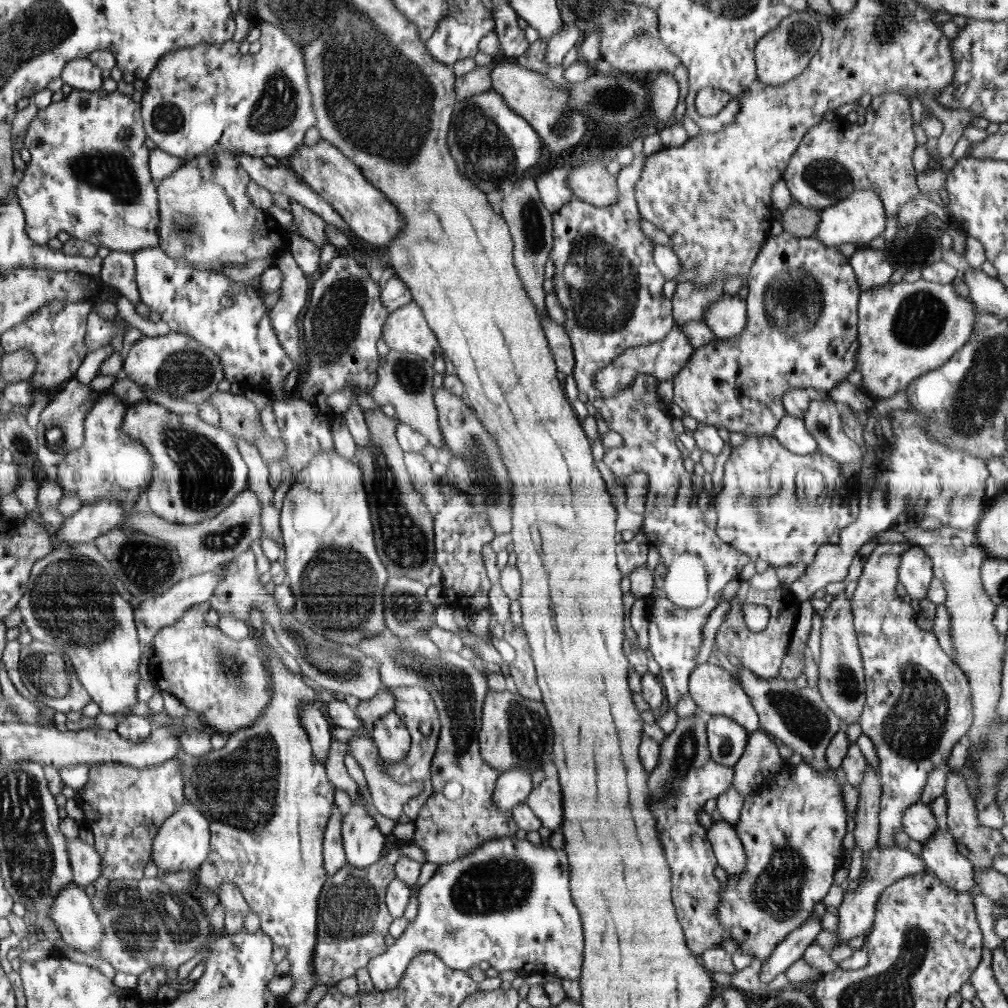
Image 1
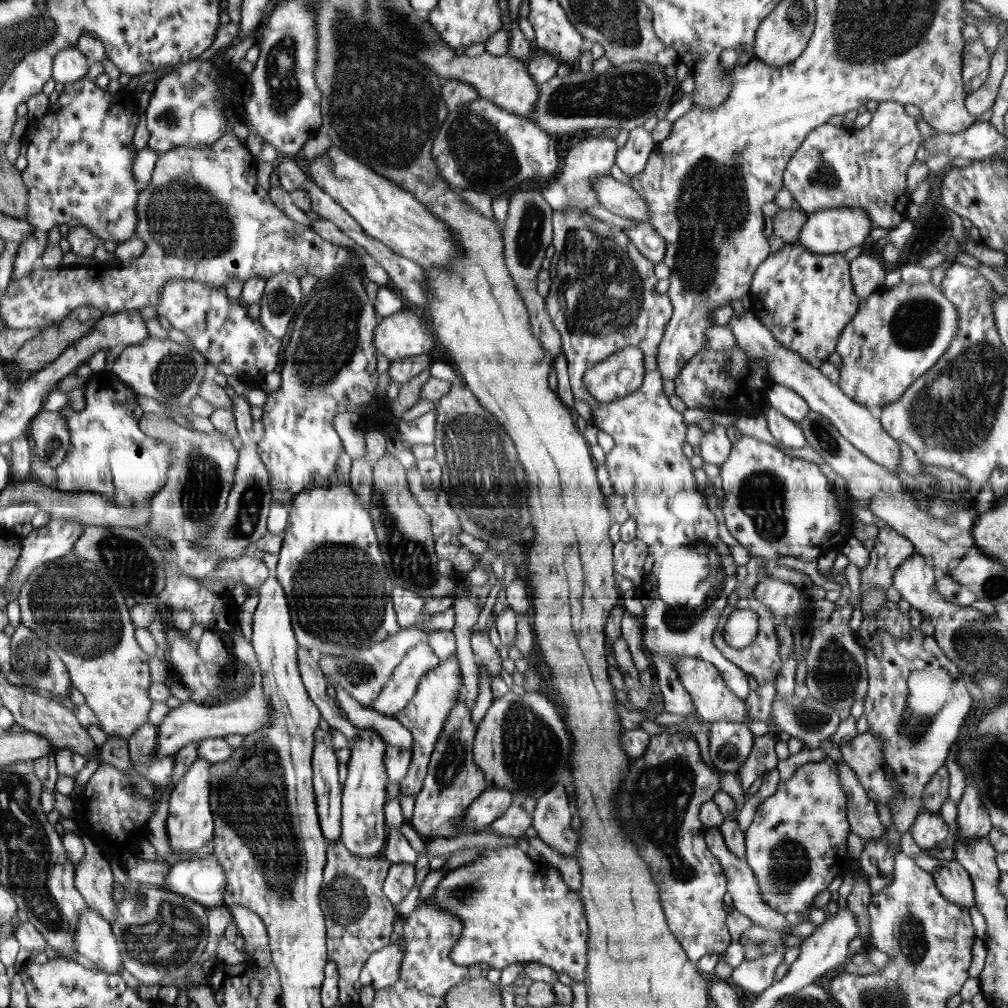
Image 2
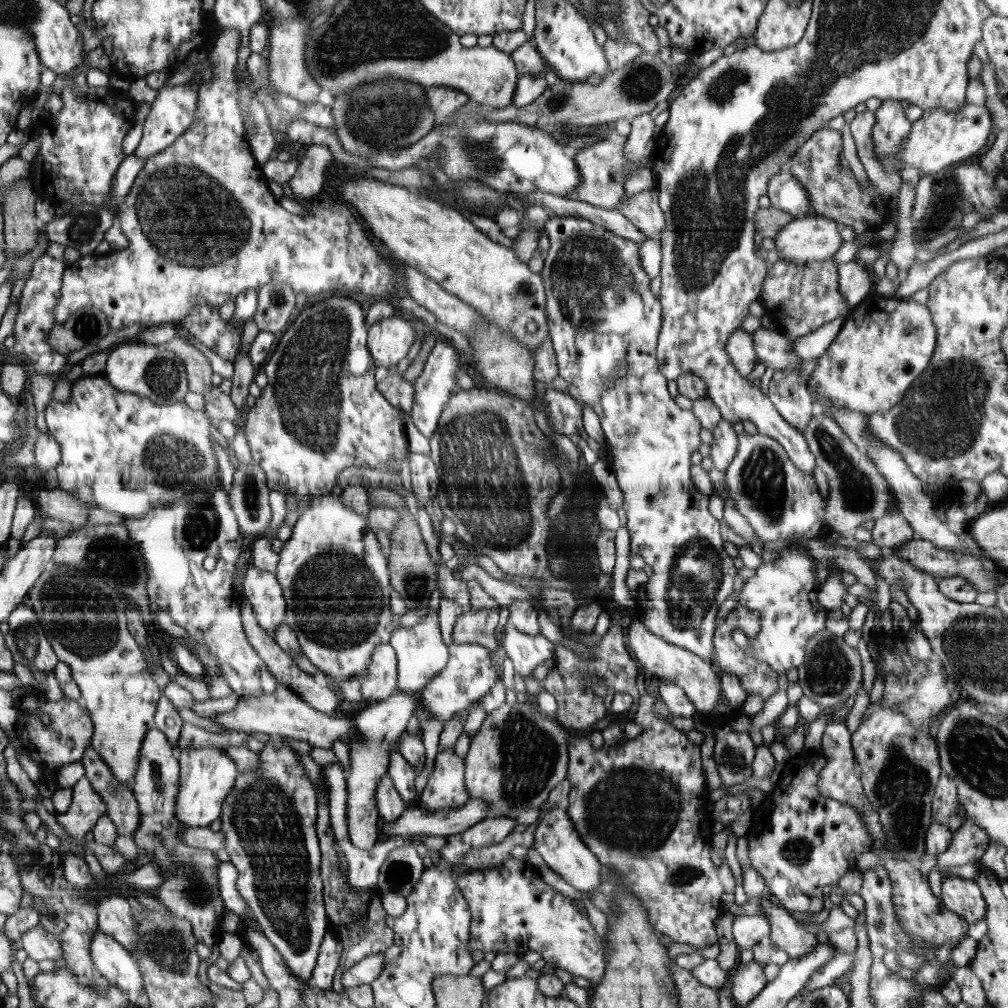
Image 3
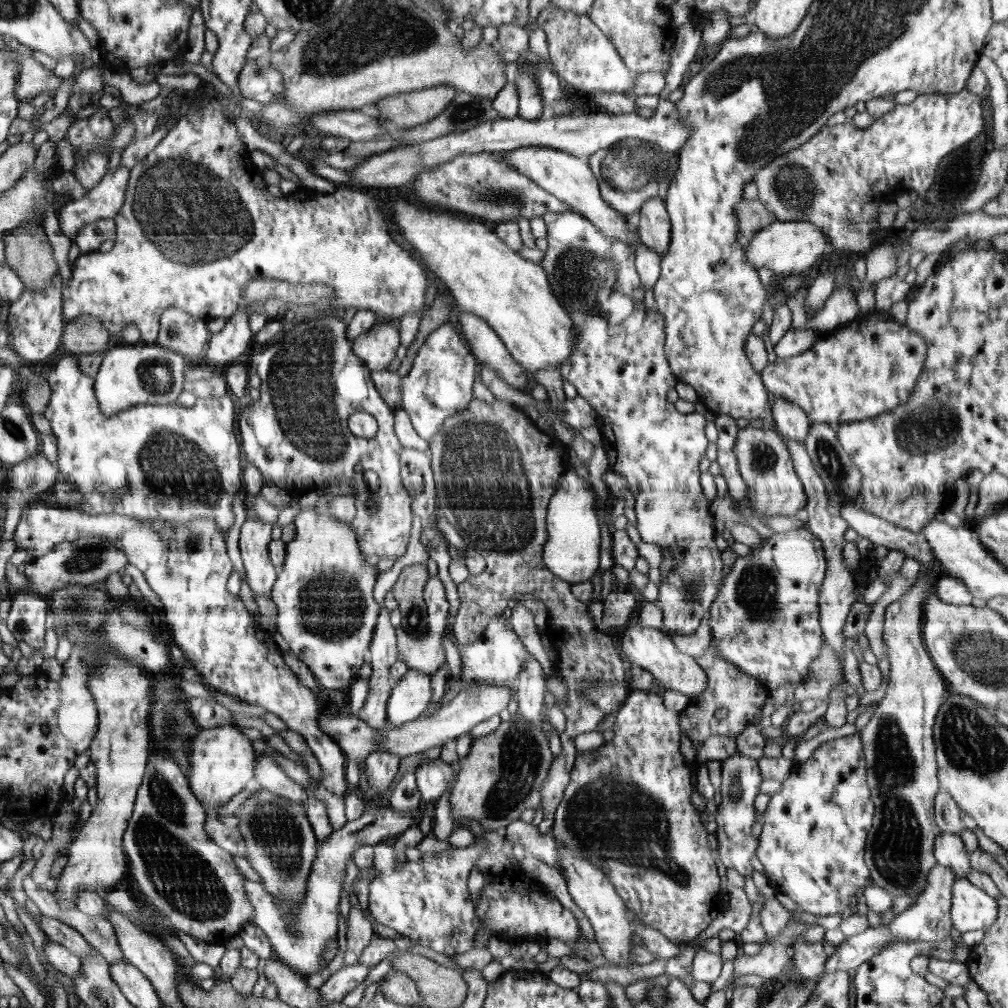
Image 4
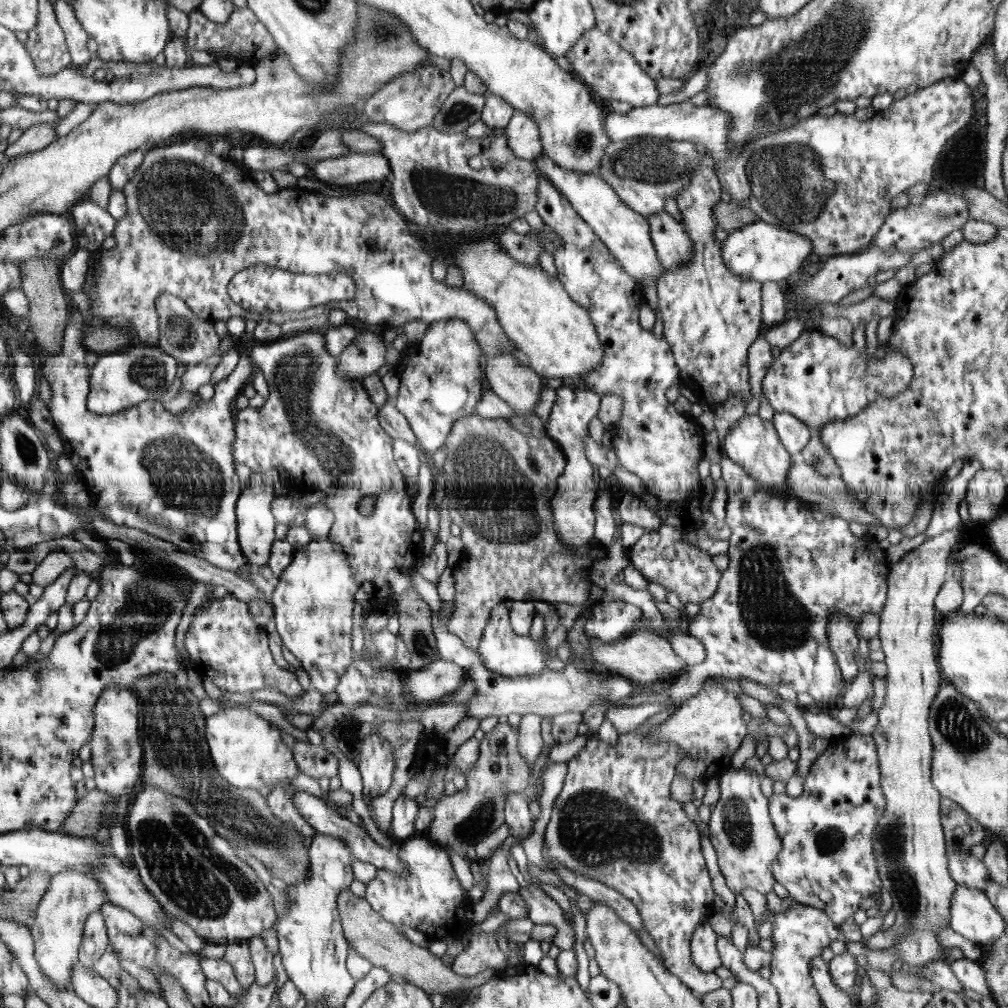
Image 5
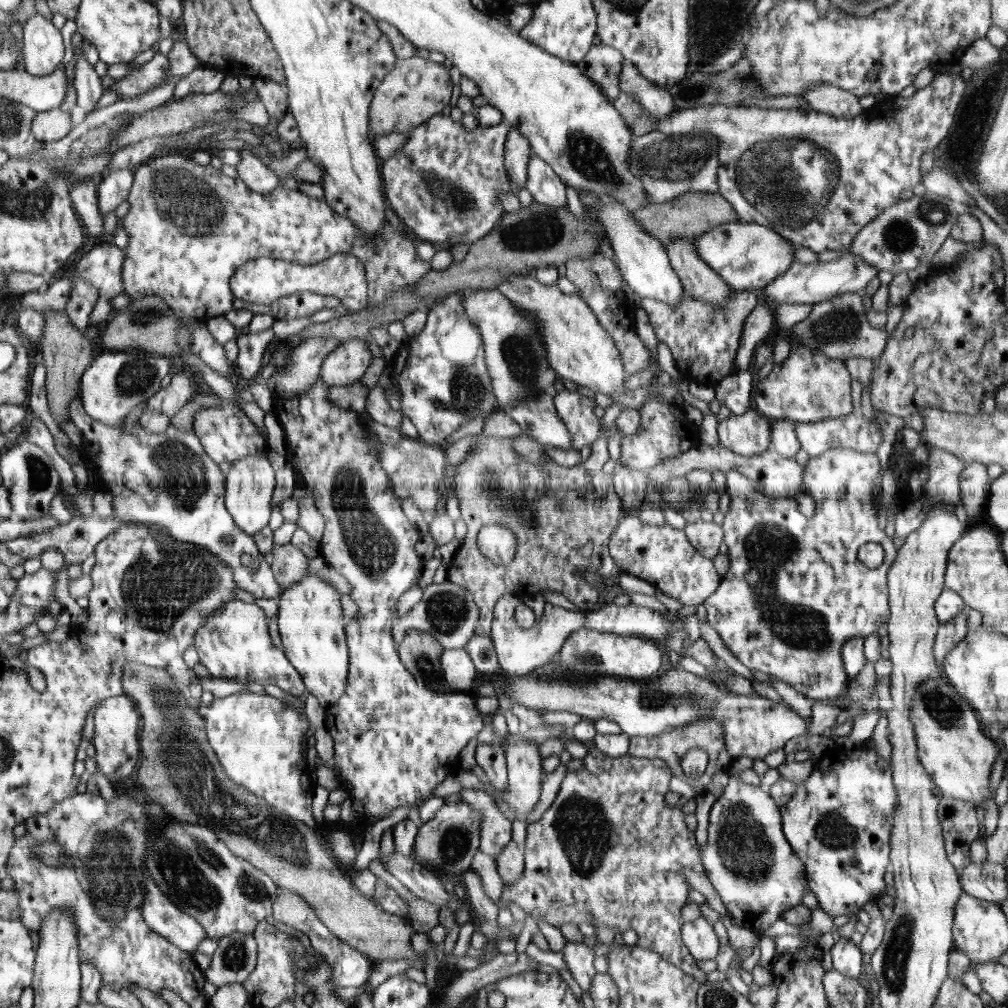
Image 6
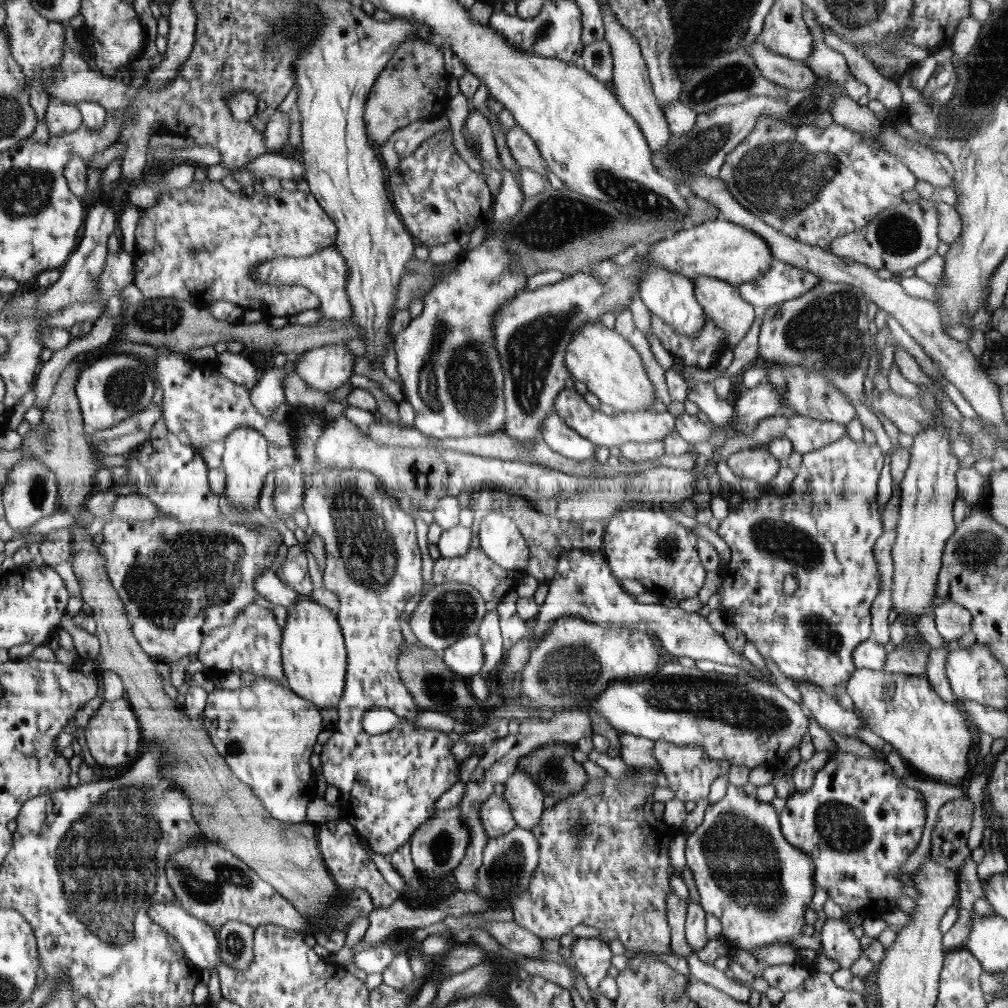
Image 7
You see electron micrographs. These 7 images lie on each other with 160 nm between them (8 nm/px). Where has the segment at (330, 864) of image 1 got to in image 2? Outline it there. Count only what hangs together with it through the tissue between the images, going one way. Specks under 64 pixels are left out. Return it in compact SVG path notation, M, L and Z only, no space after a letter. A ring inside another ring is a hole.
M322 740L315 745L312 765L319 823L330 845L340 841L342 830L343 787L338 781L338 764L331 744Z

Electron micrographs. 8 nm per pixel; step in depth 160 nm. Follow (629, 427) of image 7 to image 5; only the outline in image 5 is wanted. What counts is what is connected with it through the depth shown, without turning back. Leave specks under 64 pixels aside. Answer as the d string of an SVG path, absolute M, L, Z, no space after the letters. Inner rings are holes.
M561 386L557 388L556 402L552 406L548 424L547 440L552 441L566 458L565 469L557 480L557 491L551 500L554 526L561 541L569 547L592 542L595 536L595 514L592 505L597 494L597 485L592 474L592 463L585 453L585 440L590 436L588 424L597 416L601 398L590 389L580 390Z

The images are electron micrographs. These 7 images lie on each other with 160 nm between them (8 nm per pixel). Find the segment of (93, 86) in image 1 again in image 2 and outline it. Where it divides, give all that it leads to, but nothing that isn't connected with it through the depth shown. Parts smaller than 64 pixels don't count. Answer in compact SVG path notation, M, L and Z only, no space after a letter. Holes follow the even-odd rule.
M76 47L60 49L55 54L52 78L55 82L66 84L86 79L88 70L86 55Z

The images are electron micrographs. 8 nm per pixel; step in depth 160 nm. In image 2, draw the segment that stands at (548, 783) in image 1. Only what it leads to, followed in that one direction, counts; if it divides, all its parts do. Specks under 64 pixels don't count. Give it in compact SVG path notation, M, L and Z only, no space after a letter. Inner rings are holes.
M559 781L548 792L545 792L538 800L534 810L531 827L536 829L537 837L564 856L577 857L579 834L572 828L572 812L569 805L569 788L564 782Z

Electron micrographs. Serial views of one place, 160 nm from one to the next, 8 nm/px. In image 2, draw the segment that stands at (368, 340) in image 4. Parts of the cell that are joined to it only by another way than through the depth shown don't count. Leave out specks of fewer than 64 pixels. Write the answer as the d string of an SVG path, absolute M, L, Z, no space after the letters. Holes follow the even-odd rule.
M408 307L381 319L375 329L378 354L385 356L390 362L429 354L435 339L431 325Z

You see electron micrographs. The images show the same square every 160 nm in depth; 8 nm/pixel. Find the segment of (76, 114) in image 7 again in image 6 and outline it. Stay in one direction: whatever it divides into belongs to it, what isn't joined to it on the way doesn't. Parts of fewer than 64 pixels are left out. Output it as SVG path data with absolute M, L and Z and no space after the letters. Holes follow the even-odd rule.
M60 107L39 112L30 124L30 130L38 142L62 140L72 131L72 116Z

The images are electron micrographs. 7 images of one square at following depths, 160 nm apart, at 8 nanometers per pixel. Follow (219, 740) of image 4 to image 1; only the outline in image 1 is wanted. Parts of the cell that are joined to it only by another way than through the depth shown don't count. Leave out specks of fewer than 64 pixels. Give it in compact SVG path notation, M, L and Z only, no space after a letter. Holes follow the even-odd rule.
M185 798L182 808L160 825L159 832L156 833L154 840L154 856L152 860L158 866L159 874L176 871L190 871L193 874L207 860L210 852L210 820L199 807L194 806Z

